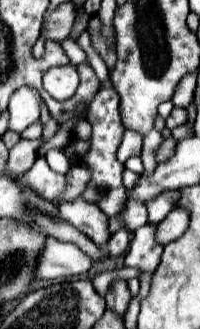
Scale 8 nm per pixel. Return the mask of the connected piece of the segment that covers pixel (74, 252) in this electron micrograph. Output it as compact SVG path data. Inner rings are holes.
M46 233L46 245L40 251L36 263L36 279L72 277L86 273L90 267L92 261L82 253L78 245L58 241L56 237Z

